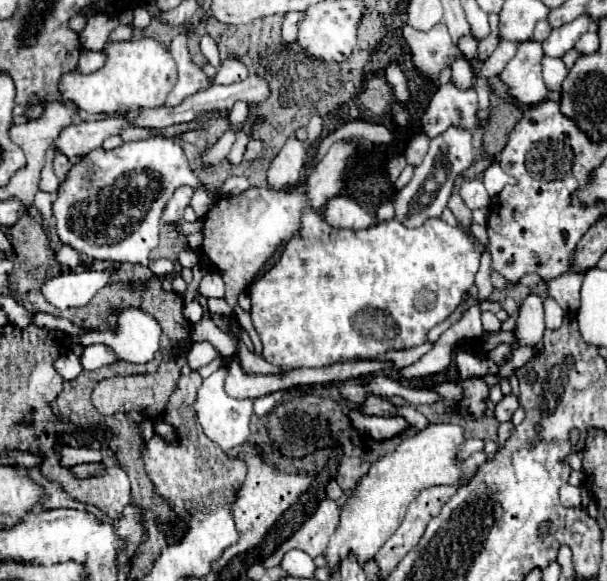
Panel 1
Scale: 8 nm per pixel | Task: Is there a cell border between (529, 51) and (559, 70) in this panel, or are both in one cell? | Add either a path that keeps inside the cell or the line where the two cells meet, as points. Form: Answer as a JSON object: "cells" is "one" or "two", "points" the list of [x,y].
{"cells":"two","points":[[545,55],[541,61],[541,71],[543,74],[544,82],[546,83],[546,86],[549,88],[549,91]]}

